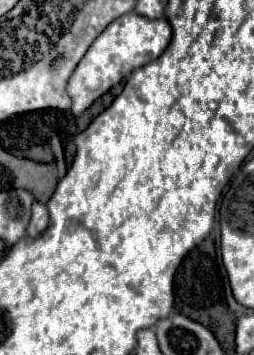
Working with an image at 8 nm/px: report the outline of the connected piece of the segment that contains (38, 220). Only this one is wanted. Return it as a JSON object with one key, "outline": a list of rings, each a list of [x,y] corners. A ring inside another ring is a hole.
{"outline":[[[34,202],[32,206],[32,220],[28,224],[28,236],[30,238],[36,238],[40,236],[48,226],[48,208],[40,202]]]}

